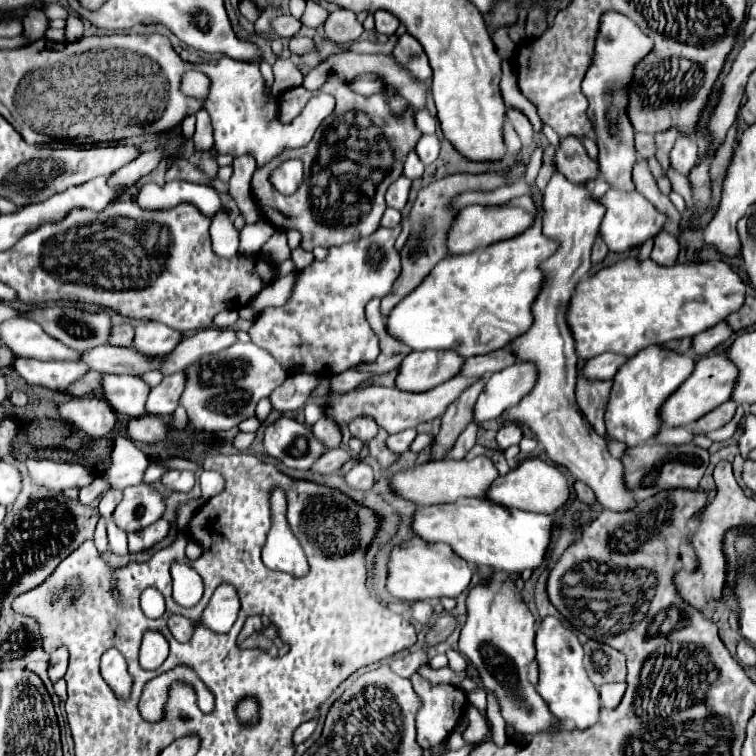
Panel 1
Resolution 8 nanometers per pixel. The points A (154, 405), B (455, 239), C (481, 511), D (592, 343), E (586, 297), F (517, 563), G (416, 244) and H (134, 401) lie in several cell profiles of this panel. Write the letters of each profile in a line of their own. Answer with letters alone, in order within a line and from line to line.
A
B
C F
D E
G
H

